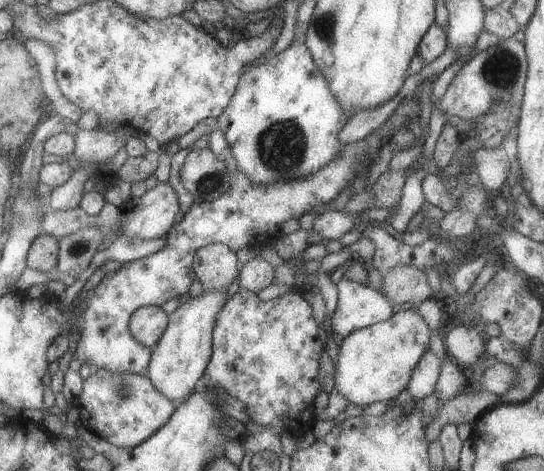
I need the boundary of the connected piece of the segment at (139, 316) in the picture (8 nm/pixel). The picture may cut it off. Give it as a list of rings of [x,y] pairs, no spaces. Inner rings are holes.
[[[148,305],[132,314],[130,326],[138,342],[153,349],[164,334],[169,323],[169,314],[162,307]]]

